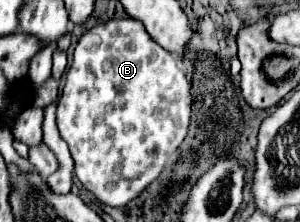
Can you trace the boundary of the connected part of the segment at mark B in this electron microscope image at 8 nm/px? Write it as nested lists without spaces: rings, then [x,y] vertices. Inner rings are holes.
[[[134,18],[108,20],[90,28],[74,50],[74,62],[66,74],[66,84],[58,100],[56,122],[66,140],[76,176],[102,204],[124,206],[134,200],[164,170],[166,162],[180,148],[190,124],[192,94],[176,56],[164,50]]]

